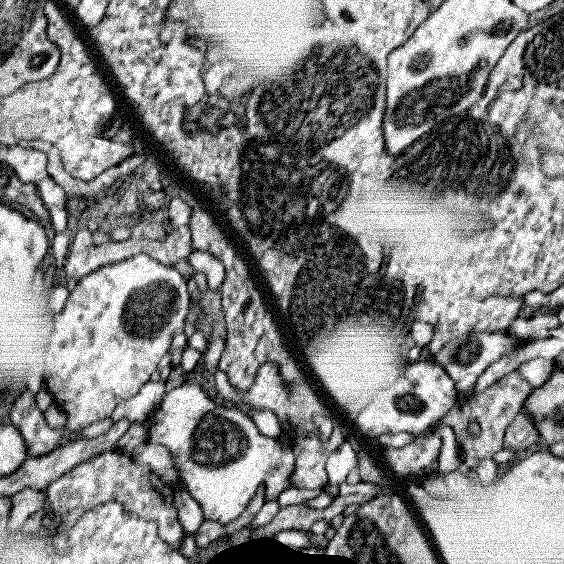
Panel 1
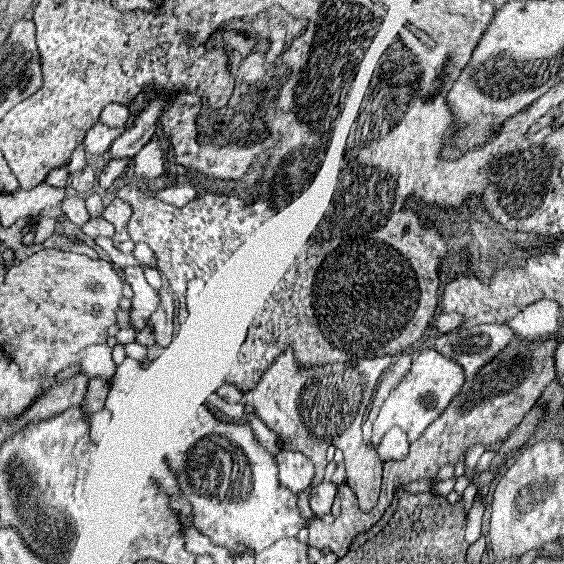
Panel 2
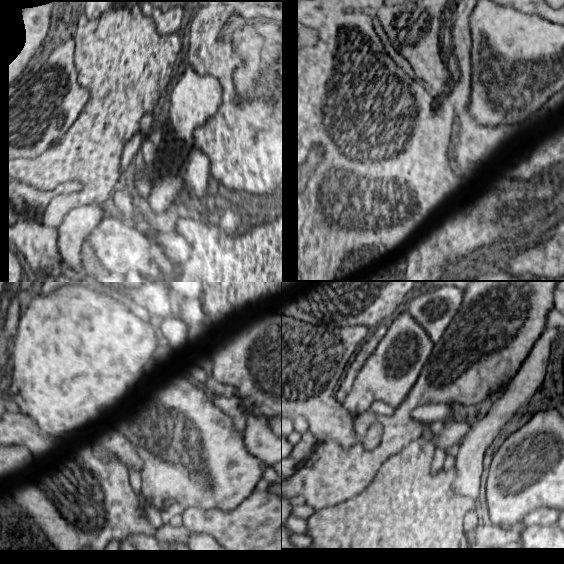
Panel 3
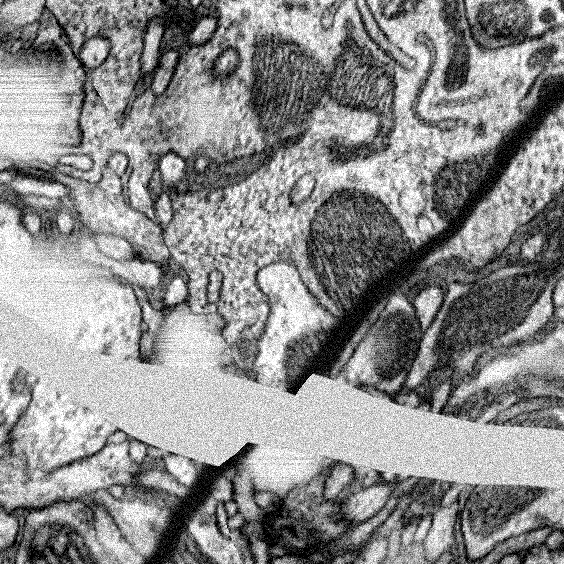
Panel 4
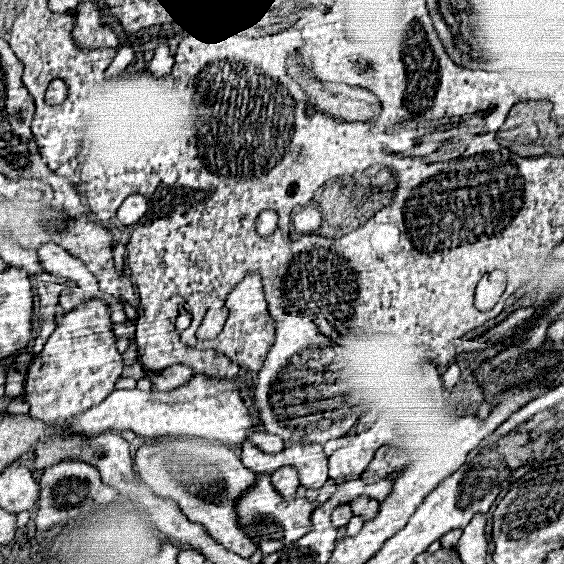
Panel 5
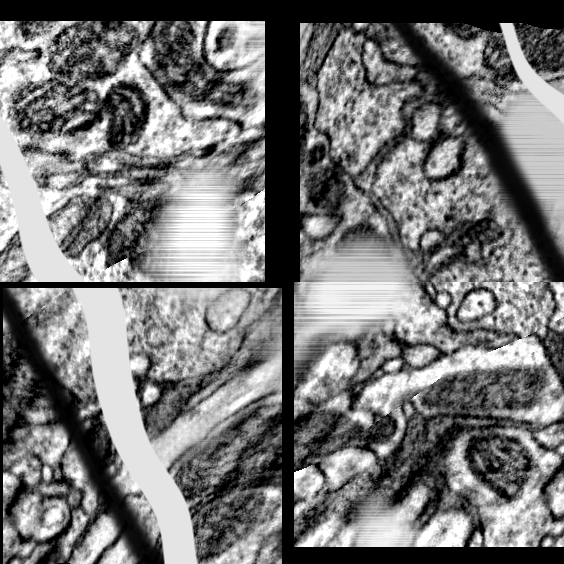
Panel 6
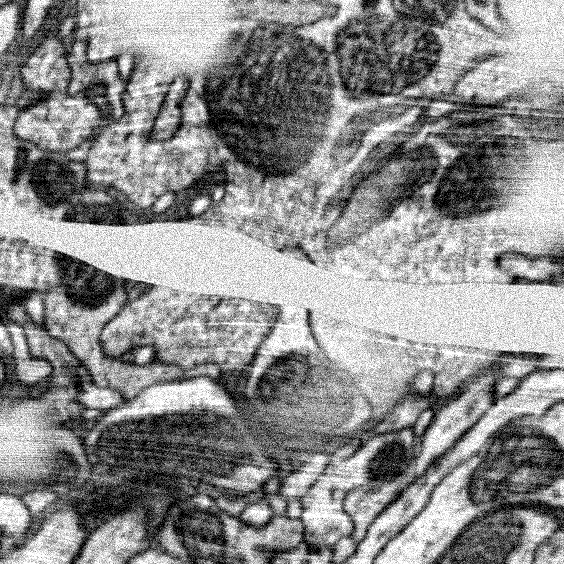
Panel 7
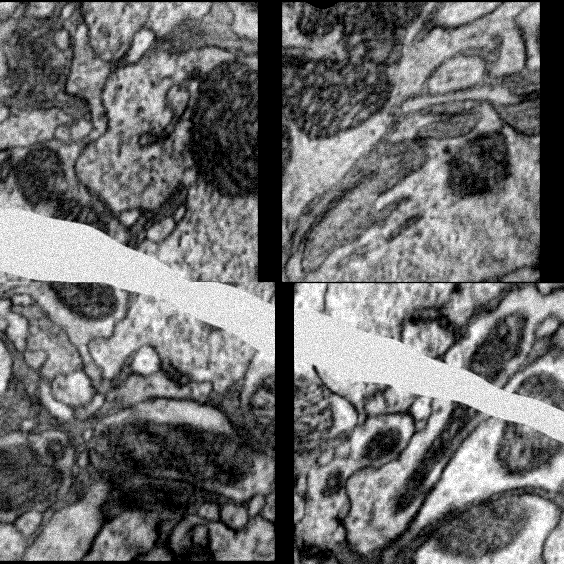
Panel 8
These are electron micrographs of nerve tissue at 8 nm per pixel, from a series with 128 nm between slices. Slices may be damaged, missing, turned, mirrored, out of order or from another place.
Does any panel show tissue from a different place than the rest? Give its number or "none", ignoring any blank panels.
none

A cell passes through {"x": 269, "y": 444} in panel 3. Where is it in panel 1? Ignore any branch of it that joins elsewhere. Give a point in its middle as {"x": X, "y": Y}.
{"x": 340, "y": 463}

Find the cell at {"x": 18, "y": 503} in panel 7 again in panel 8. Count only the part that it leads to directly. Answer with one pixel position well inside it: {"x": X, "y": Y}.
{"x": 2, "y": 542}

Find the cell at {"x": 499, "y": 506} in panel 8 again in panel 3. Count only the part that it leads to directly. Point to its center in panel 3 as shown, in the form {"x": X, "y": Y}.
{"x": 547, "y": 463}

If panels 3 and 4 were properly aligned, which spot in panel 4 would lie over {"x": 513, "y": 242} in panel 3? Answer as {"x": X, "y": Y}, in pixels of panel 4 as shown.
{"x": 494, "y": 230}

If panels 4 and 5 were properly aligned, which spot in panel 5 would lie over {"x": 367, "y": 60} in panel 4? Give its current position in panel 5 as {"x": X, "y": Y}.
{"x": 328, "y": 84}

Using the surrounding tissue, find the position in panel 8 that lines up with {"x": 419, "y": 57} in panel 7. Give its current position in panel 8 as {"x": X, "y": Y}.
{"x": 373, "y": 94}

